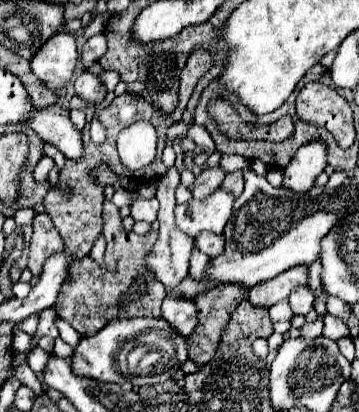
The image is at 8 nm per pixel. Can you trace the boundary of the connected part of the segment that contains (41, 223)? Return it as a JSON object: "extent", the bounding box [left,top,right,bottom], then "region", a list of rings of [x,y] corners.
{"extent":[29,212,63,276],"region":[[[47,212],[35,214],[33,236],[31,236],[31,246],[29,246],[29,270],[35,276],[39,276],[45,260],[59,250],[63,250],[63,240],[59,232],[55,230],[51,218],[47,216]]]}

